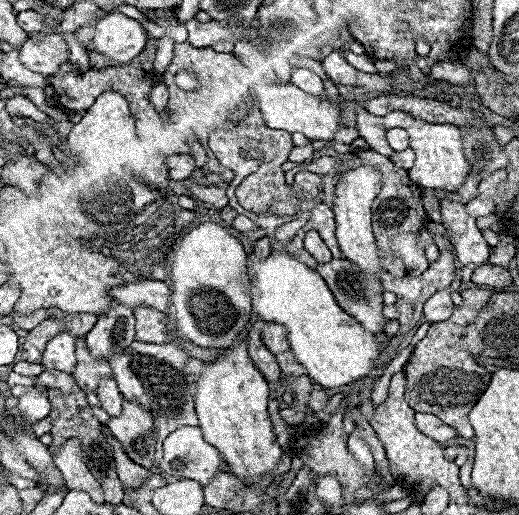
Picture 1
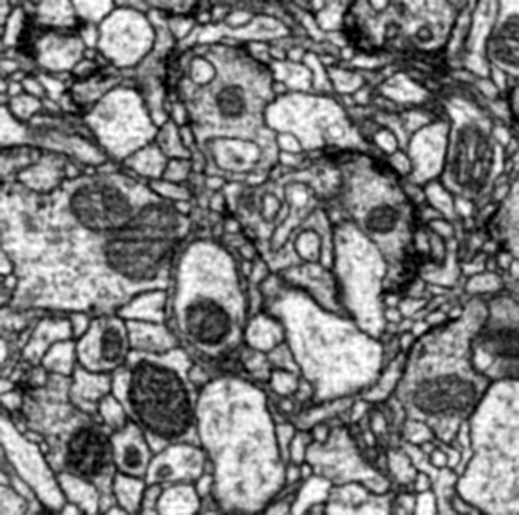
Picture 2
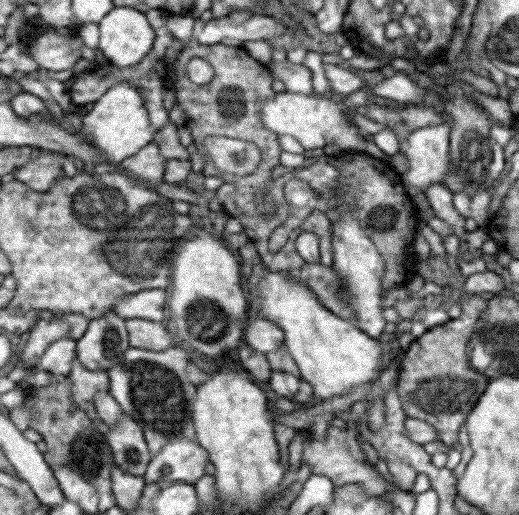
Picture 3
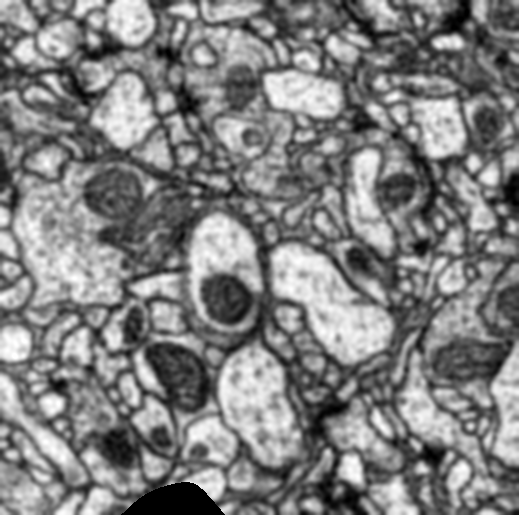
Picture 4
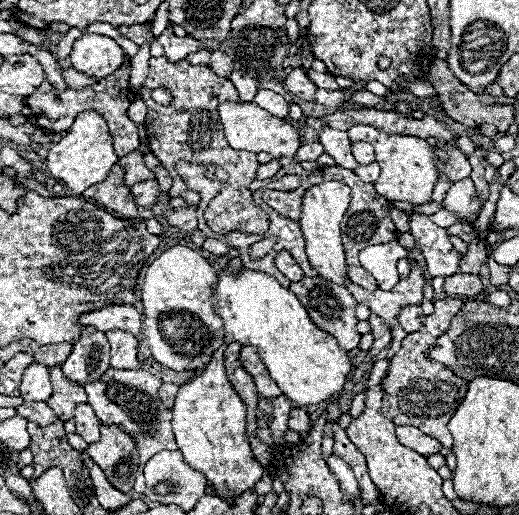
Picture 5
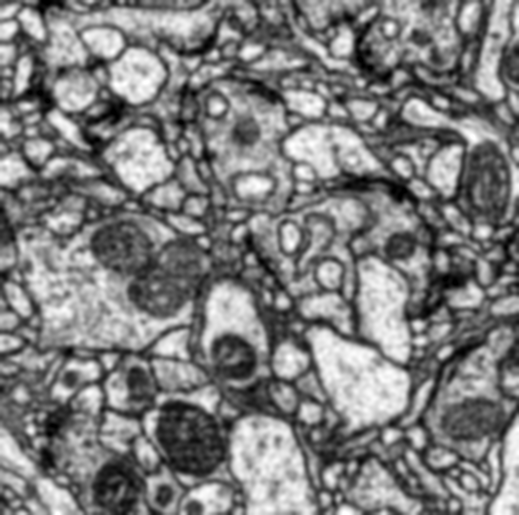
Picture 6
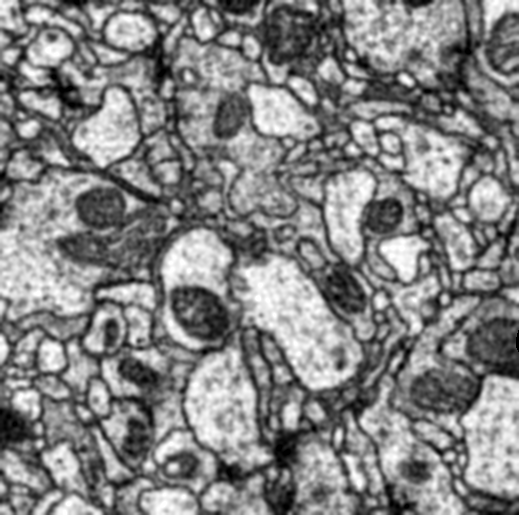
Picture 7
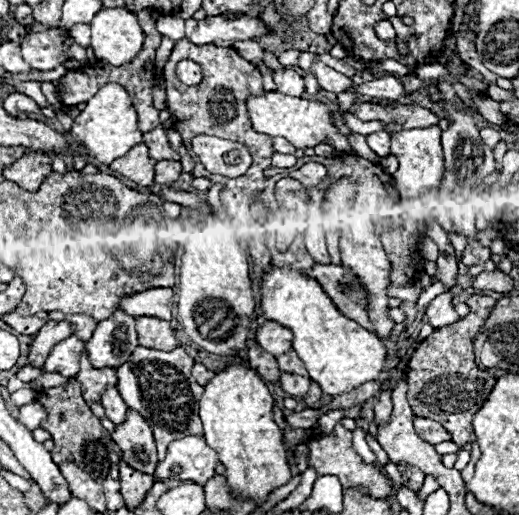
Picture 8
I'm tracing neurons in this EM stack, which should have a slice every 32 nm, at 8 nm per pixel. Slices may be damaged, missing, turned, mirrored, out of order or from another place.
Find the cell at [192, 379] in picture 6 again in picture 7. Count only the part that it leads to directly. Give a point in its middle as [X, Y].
[140, 323]

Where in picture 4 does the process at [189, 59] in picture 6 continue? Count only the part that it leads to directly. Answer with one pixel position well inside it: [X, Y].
[189, 10]

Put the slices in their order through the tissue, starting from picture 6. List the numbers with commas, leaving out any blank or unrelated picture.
6, 2, 3, 8, 4, 1, 5, 7

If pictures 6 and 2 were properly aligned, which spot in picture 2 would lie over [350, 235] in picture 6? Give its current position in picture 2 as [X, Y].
[330, 206]

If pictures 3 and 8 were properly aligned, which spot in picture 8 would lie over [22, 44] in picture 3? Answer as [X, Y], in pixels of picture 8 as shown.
[13, 44]

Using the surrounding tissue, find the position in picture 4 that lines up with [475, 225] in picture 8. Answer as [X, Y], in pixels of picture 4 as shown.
[482, 194]

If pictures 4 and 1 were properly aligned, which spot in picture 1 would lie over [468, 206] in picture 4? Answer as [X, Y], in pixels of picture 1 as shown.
[460, 234]

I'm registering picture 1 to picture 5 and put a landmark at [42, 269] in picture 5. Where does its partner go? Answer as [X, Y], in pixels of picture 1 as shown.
[71, 238]

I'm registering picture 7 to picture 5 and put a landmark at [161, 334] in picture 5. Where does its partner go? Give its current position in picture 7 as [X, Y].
[179, 314]

